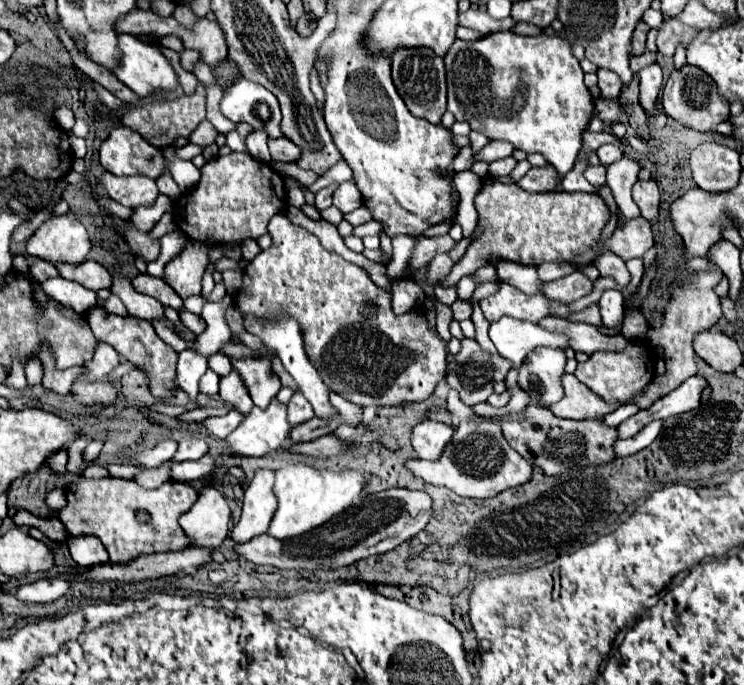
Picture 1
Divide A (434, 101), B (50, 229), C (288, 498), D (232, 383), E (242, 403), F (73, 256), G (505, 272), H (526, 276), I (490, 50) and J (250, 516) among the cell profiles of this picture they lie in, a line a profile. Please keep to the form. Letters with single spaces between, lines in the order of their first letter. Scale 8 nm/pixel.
A
B F
C
D E
G H
I
J

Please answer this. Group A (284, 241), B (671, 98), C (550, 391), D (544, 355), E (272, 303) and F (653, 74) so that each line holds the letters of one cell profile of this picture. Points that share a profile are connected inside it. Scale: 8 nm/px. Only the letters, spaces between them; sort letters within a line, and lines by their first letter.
A E
B
C D
F

